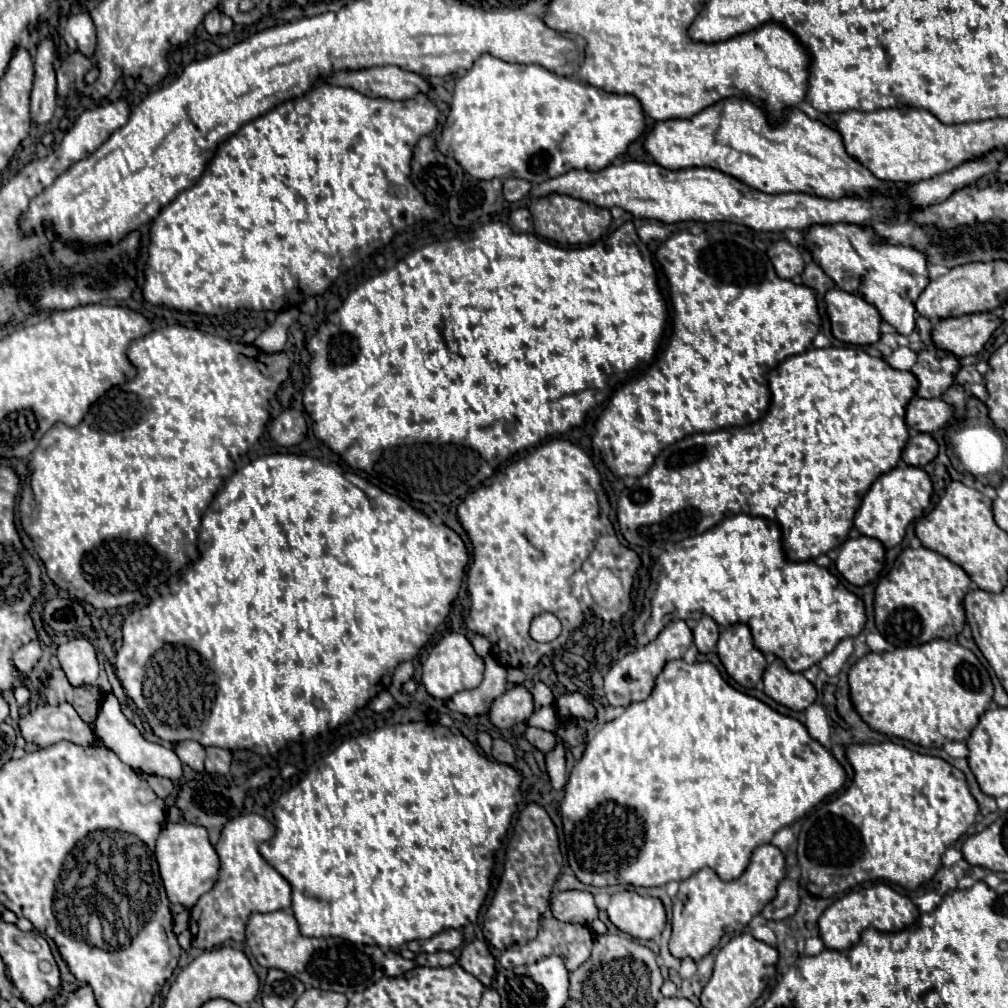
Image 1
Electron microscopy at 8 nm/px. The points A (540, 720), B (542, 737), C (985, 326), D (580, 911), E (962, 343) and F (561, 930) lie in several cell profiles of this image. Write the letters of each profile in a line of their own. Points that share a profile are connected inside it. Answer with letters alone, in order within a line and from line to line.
A
B
C E
D
F

